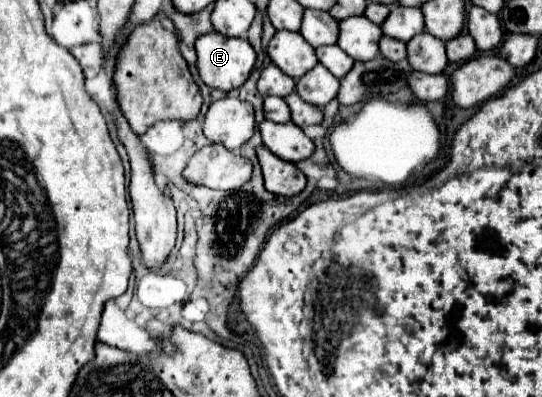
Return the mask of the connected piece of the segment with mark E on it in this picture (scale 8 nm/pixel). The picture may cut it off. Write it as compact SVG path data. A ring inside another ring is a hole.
M216 31L206 33L196 41L196 53L198 53L196 65L198 65L202 81L206 85L222 89L222 91L230 91L234 87L240 87L248 79L248 75L256 63L256 51L248 39L226 37L226 35L220 35Z

